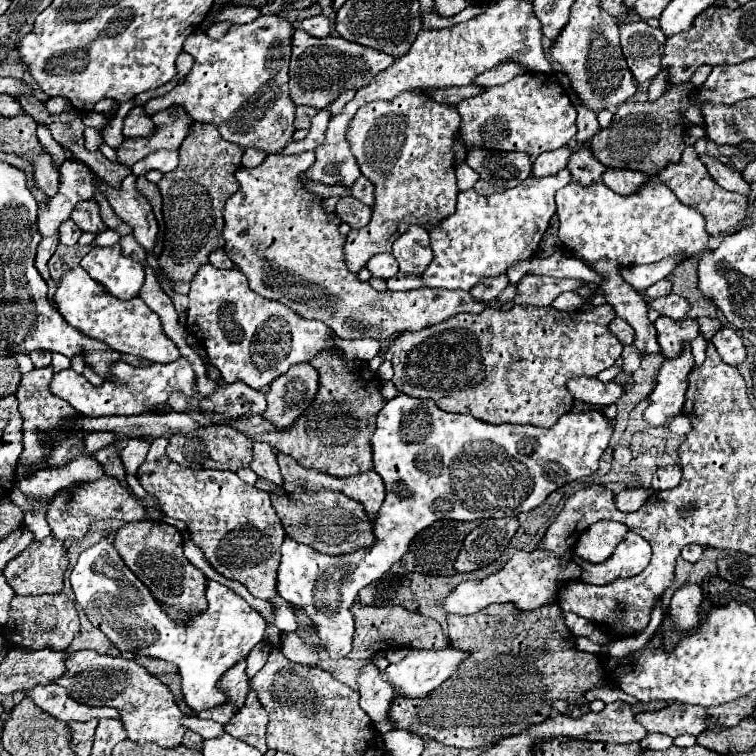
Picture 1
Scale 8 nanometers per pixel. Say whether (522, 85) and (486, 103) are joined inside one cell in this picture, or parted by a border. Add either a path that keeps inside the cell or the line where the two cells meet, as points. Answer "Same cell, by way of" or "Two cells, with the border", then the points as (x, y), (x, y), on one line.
Same cell, by way of (501, 92)

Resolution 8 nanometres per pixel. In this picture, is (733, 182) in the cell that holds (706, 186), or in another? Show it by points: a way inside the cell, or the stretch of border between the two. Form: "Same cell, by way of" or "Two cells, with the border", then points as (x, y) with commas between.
Two cells, with the border (697, 154), (705, 168), (709, 171), (709, 176), (719, 186), (722, 186), (729, 192), (736, 192), (747, 197)

